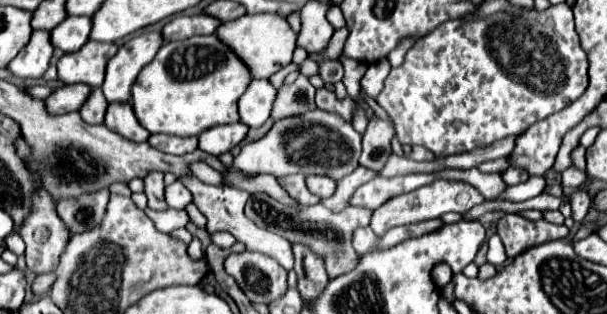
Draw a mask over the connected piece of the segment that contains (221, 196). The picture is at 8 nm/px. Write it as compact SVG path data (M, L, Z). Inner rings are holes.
M189 177L189 179L181 179L187 189L193 193L193 203L199 207L199 211L207 217L207 231L209 233L217 233L217 231L229 231L237 237L237 241L245 243L249 251L259 251L259 253L265 253L269 257L273 257L281 267L285 267L287 271L293 269L293 253L291 253L291 245L285 237L279 237L277 233L271 233L271 231L265 231L261 227L257 227L245 213L243 213L243 207L245 207L245 201L249 197L247 191L241 191L241 189L235 189L235 187L213 187L213 185L205 185L201 183L199 179L195 177Z

